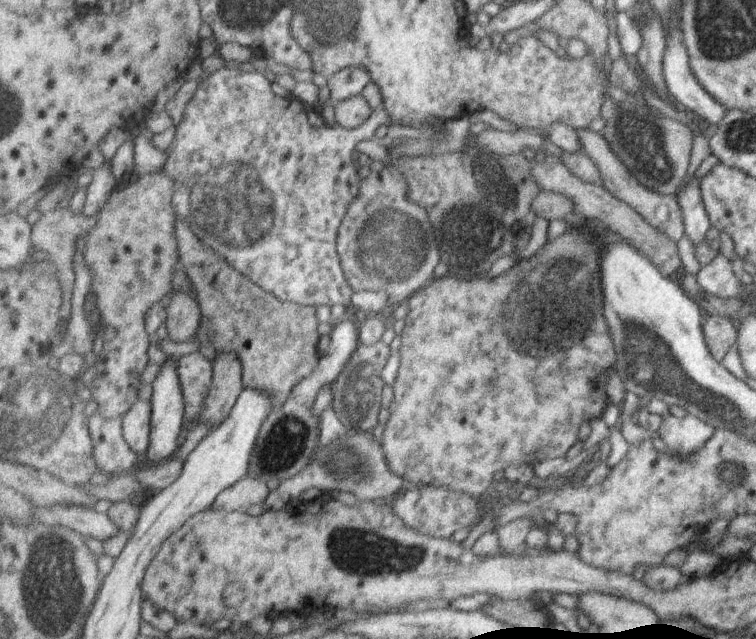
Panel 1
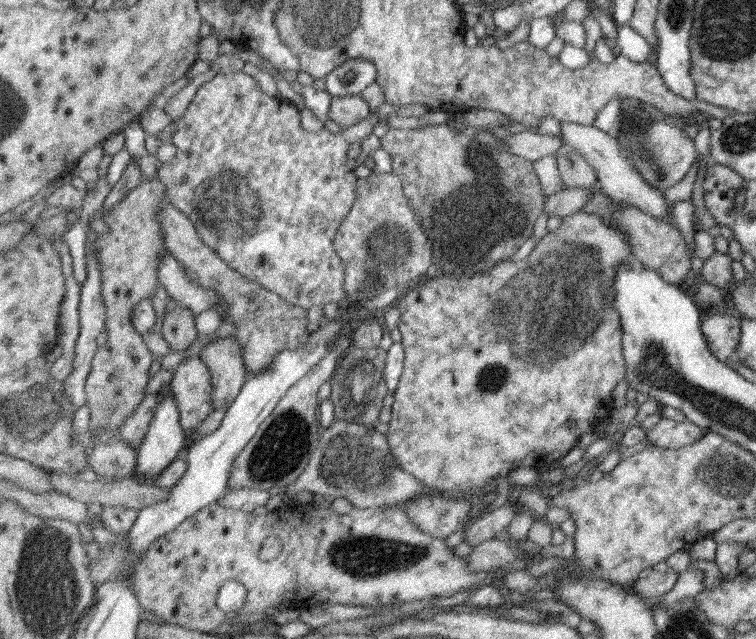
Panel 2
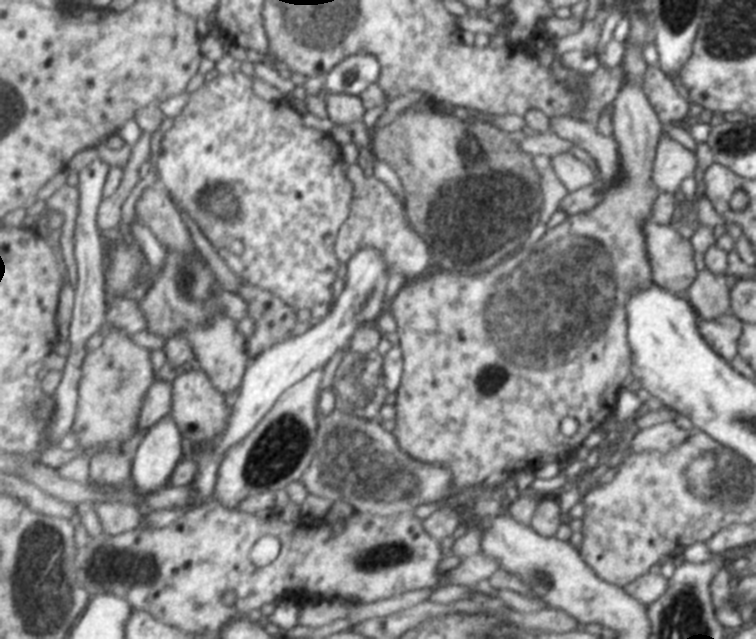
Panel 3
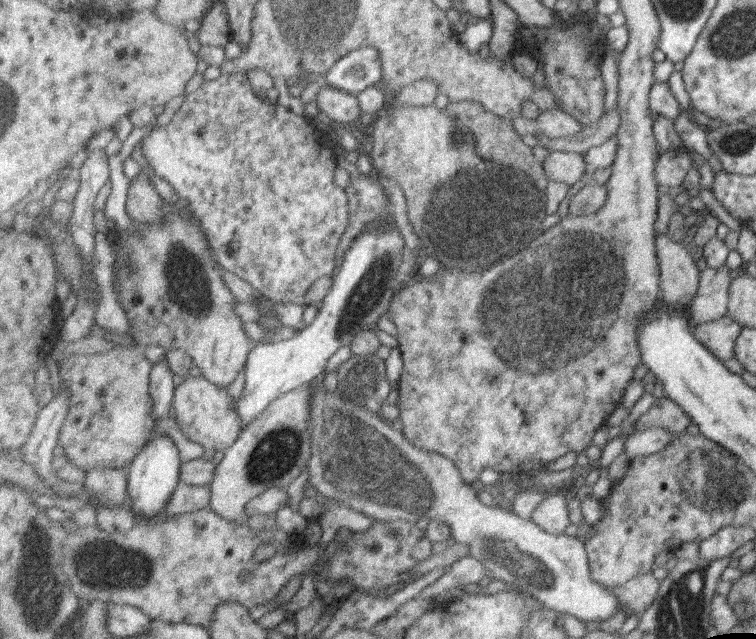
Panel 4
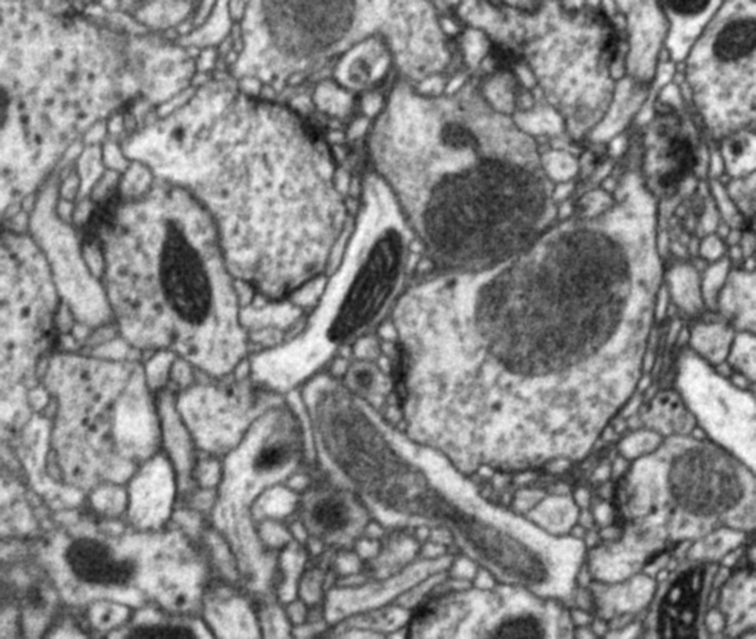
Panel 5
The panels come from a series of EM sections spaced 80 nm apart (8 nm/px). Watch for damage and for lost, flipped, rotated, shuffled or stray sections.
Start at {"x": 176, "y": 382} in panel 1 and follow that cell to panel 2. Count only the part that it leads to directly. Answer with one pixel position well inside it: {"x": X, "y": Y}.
{"x": 167, "y": 439}

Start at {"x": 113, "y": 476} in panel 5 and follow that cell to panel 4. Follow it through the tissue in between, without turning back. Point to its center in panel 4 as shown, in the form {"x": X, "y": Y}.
{"x": 111, "y": 419}

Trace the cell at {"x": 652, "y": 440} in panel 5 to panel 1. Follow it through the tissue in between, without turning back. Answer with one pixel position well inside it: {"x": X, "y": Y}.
{"x": 687, "y": 435}

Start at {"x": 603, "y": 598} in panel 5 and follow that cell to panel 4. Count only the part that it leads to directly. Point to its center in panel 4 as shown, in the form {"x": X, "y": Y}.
{"x": 640, "y": 593}

